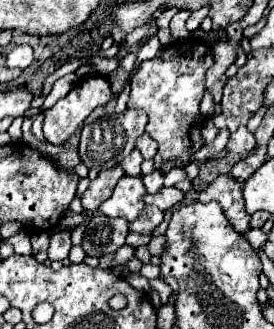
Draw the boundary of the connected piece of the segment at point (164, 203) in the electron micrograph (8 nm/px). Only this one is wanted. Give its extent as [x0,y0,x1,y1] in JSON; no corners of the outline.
[143,187,185,211]

